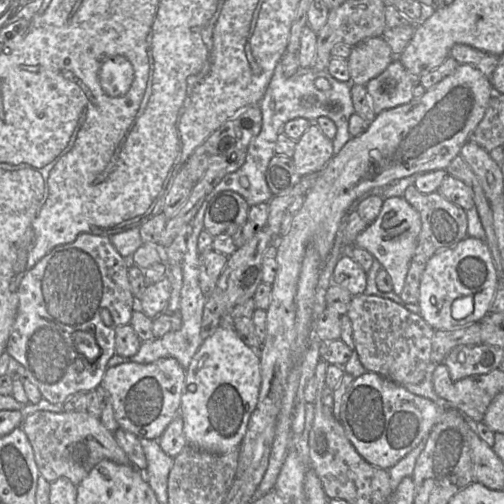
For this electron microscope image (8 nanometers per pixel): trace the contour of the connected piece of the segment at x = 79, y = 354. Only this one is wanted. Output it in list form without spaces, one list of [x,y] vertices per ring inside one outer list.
[[[80,234],[73,242],[55,247],[49,251],[37,264],[31,268],[20,282],[18,288],[19,305],[16,318],[11,329],[5,352],[19,364],[17,379],[23,385],[21,378],[30,381],[39,390],[43,399],[54,404],[63,404],[66,399],[76,393],[88,393],[101,386],[103,376],[108,368],[109,359],[115,355],[115,326],[112,325],[110,316],[117,325],[129,325],[132,314],[138,309],[138,298],[135,297],[129,282],[128,268],[134,265],[129,259],[124,258],[113,246],[109,237]]]

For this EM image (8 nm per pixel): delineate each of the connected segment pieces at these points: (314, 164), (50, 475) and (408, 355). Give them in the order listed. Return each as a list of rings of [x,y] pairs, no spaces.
[[[311,125],[296,141],[292,160],[303,177],[321,172],[334,156],[333,142],[317,125]]]
[[[36,411],[24,418],[20,428],[25,432],[33,448],[40,475],[48,482],[66,478],[78,485],[103,460],[131,465],[113,432],[87,412]]]
[[[376,295],[352,296],[346,313],[352,323],[354,352],[368,372],[374,372],[397,384],[418,384],[431,361],[432,338],[435,330],[419,315],[390,299]]]

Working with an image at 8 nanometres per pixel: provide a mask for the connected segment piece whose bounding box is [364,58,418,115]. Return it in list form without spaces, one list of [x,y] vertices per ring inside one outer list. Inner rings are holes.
[[[394,59],[378,76],[369,80],[364,88],[372,99],[375,114],[409,103],[414,98],[413,88],[418,77],[409,74],[399,60]]]

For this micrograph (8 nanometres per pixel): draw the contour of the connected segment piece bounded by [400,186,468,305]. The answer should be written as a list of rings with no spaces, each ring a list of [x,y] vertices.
[[[410,186],[402,197],[419,213],[421,218],[421,230],[417,237],[415,253],[400,296],[405,303],[417,305],[420,294],[420,279],[429,259],[442,250],[456,246],[468,237],[467,213],[466,210],[448,201],[438,192],[424,194]]]

